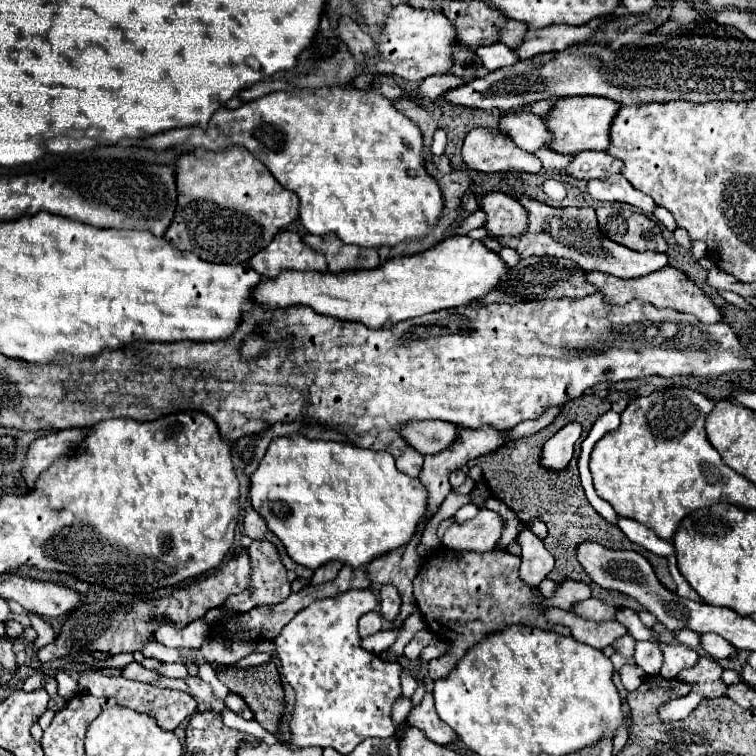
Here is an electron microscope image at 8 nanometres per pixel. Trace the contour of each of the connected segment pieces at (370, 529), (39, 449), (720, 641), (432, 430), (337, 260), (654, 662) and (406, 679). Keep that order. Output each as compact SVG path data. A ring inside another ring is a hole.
M301 434L273 440L251 476L249 502L267 522L267 528L283 542L287 554L311 570L331 560L359 568L373 558L405 546L427 510L427 494L417 478L397 470L389 452L357 448L347 442L309 440Z
M69 428L69 430L51 432L47 436L33 440L33 444L29 444L29 452L25 456L25 468L21 470L27 486L31 488L43 470L47 470L57 458L73 452L75 446L83 438L85 438L85 430Z
M709 632L701 634L701 648L715 660L723 660L733 654L733 646L725 638L717 634L709 634Z
M411 420L401 426L401 436L409 446L417 448L417 452L427 456L427 454L437 454L447 446L451 446L453 440L457 438L457 426L437 420L431 422Z
M305 234L303 242L325 254L329 272L345 272L345 270L379 266L379 256L375 248L357 248L351 244L341 244L337 236L313 236L313 234Z
M637 642L633 660L649 676L657 676L659 674L659 668L663 664L663 654L661 654L661 650L657 650L657 646L653 642Z
M403 668L403 672L401 672L401 692L403 692L403 696L409 698L413 694L415 686L417 686L417 678L407 668Z

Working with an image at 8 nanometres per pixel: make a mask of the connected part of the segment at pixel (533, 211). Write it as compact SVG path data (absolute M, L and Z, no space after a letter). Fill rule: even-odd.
M507 192L509 196L517 198L517 202L529 212L529 228L525 234L521 236L493 236L489 234L491 238L495 238L503 248L513 248L519 252L519 258L529 258L533 254L537 256L543 256L543 254L549 254L549 256L557 256L557 258L569 258L573 262L579 264L579 268L583 268L585 272L591 272L591 270L597 270L597 272L605 272L605 274L611 274L611 276L617 276L617 278L637 278L637 276L645 276L649 272L655 272L655 270L661 270L669 264L669 258L667 254L659 254L659 252L631 252L629 248L623 248L621 244L605 238L599 230L599 224L597 224L597 216L595 216L595 210L593 208L553 208L553 206L547 206L523 192Z

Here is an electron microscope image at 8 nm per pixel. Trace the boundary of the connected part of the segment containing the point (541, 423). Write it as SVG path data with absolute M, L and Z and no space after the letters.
M557 406L557 408L547 408L547 412L545 412L543 416L539 416L537 420L527 420L527 422L517 424L517 426L509 432L509 434L513 436L511 440L519 440L519 438L523 438L523 436L531 436L531 434L543 430L545 426L549 426L549 424L559 416L559 412L561 412L561 406Z

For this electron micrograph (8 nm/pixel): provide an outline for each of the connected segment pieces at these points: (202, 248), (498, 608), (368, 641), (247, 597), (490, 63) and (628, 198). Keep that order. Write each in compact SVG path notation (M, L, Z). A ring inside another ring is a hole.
M229 146L221 152L201 150L185 152L175 164L175 184L177 184L177 208L175 216L165 232L165 238L179 250L193 252L201 260L217 264L245 264L259 250L263 250L277 232L285 230L299 210L299 198L291 190L283 188L273 174L261 164L251 152L241 146Z
M433 552L425 558L425 564L415 580L417 608L425 618L427 628L447 640L451 648L429 662L429 676L433 680L445 678L463 654L479 644L483 636L501 630L509 624L535 626L553 630L559 634L571 634L563 624L553 624L545 618L543 606L533 602L533 586L527 586L519 578L519 556L509 552L461 552L461 558L449 558L451 552Z
M399 628L397 630L381 630L381 632L375 632L367 638L361 638L361 646L367 650L367 652L373 652L373 654L381 654L383 650L387 650L395 638L399 634Z
M257 540L257 542L251 542L251 546L247 548L247 554L251 560L251 582L247 590L243 590L237 596L231 596L223 606L235 612L247 612L249 608L257 608L265 604L281 604L283 600L287 600L287 596L291 594L291 582L287 580L287 570L281 564L275 546L267 540Z
M499 42L489 44L489 46L481 46L481 48L475 50L475 54L489 72L493 72L497 68L503 68L503 66L511 66L519 60L517 54L511 48L507 48L505 44L499 44Z
M621 174L599 178L599 180L589 180L587 188L589 188L589 194L601 202L625 202L625 204L639 208L645 214L653 214L653 210L657 208L651 196L635 190Z

